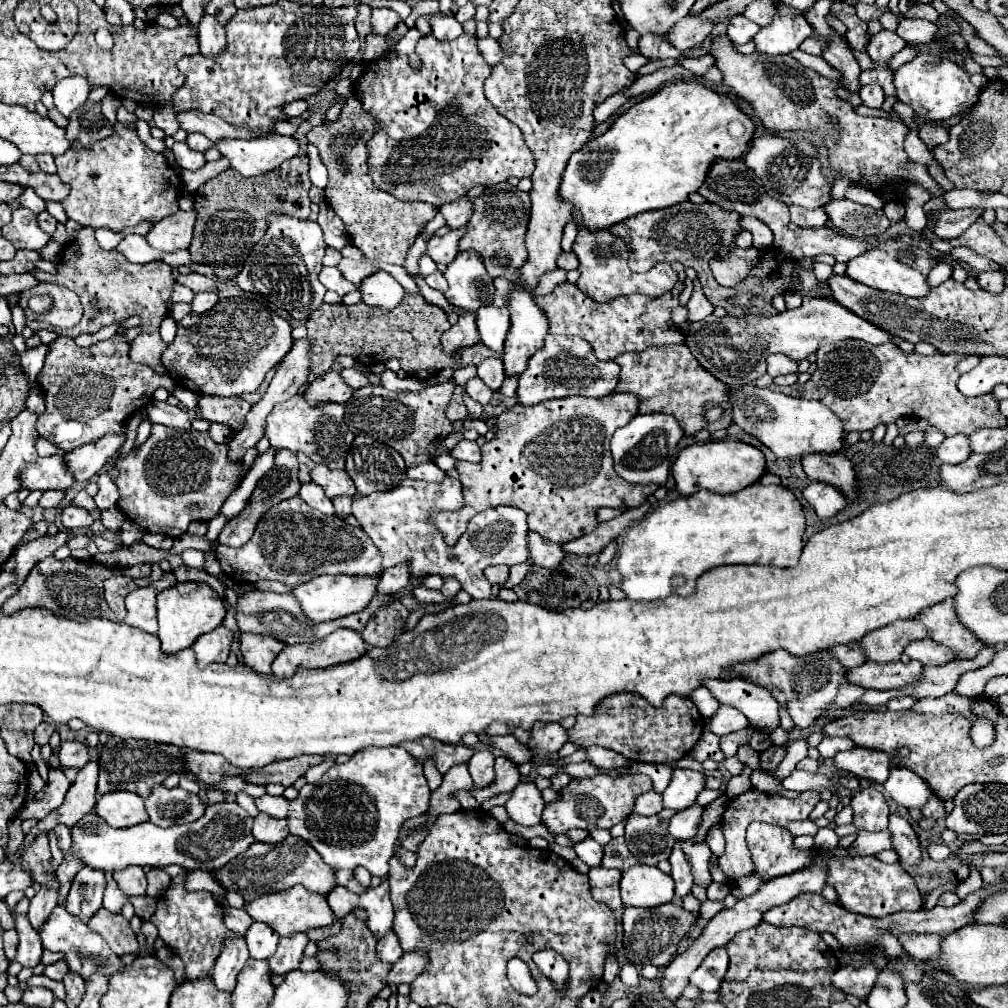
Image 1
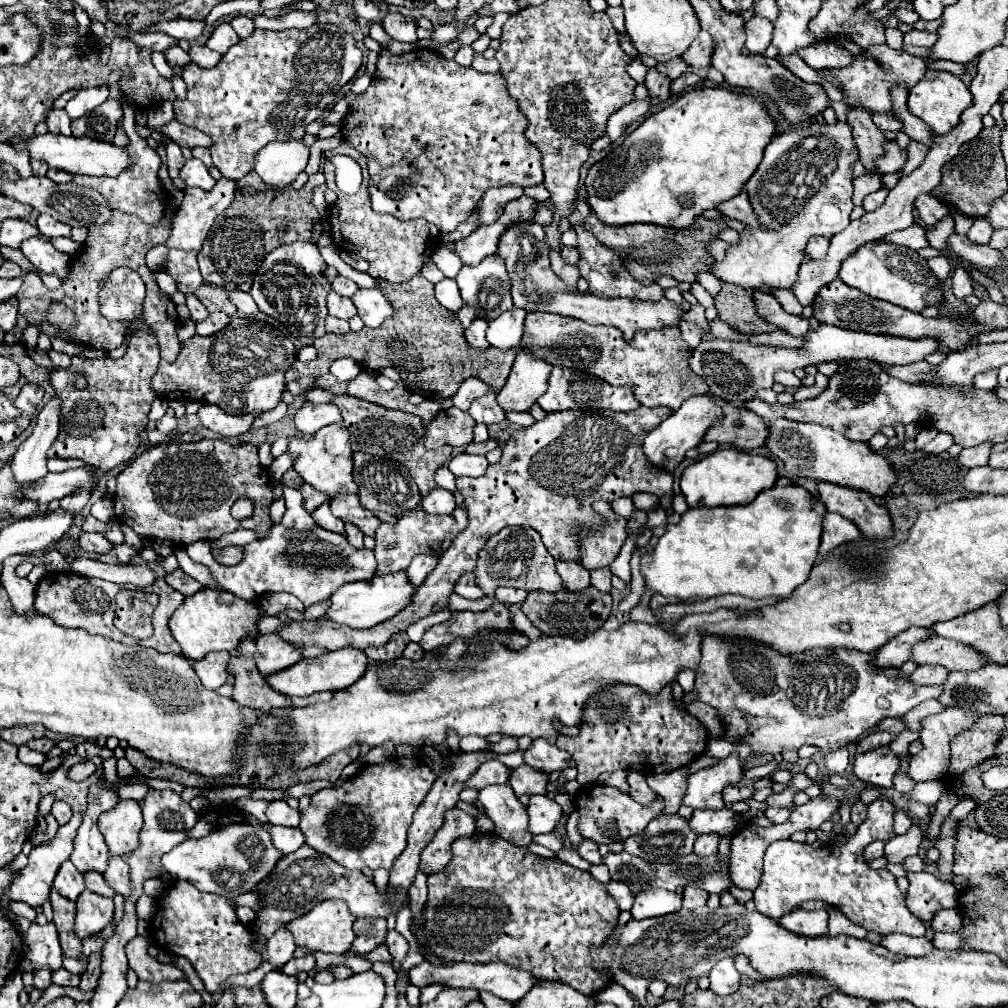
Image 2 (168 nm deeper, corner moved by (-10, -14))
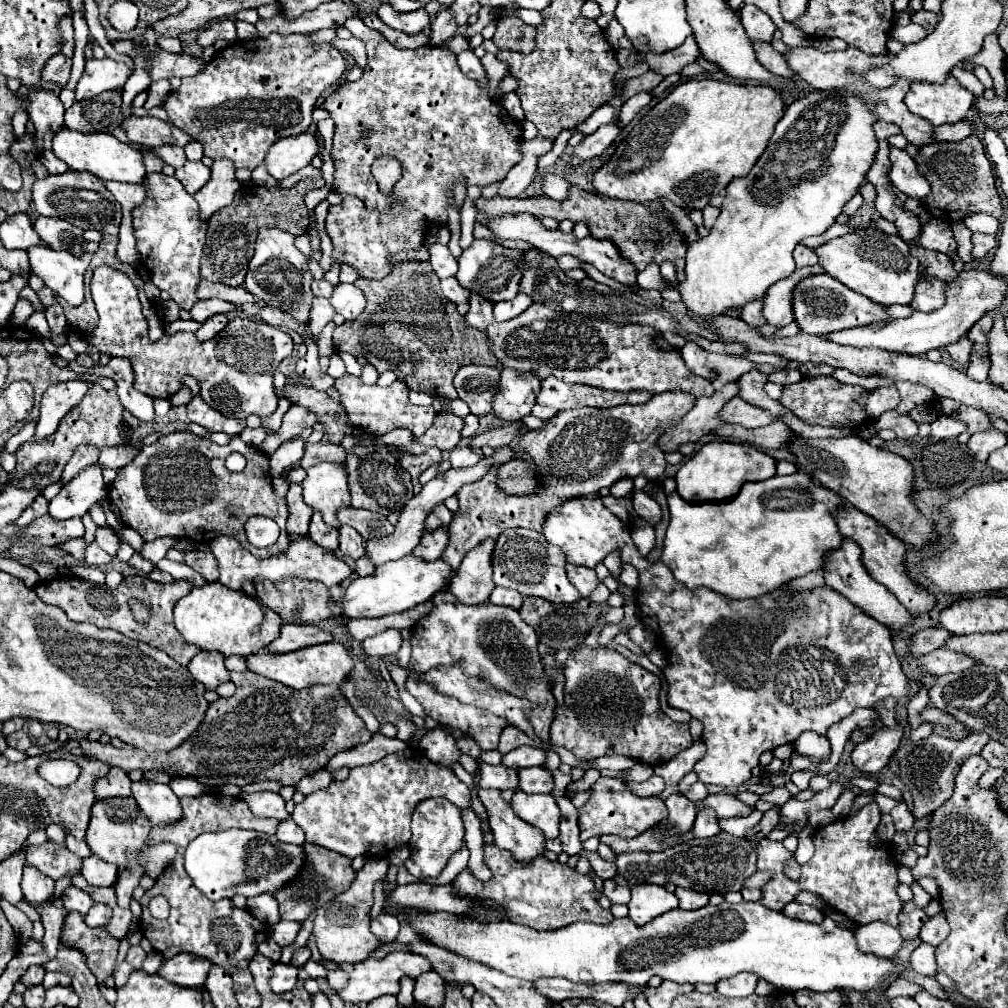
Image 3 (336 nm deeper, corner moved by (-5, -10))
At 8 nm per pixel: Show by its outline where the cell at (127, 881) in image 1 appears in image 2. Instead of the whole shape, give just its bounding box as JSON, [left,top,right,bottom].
[102,856,130,896]

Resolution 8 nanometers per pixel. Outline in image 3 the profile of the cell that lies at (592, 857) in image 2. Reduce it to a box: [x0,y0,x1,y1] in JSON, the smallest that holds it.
[555,796,583,856]

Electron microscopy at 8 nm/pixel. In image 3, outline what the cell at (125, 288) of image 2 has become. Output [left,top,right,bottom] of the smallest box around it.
[87,266,293,418]

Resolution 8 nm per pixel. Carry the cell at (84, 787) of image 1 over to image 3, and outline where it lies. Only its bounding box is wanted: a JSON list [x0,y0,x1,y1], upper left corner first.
[21,866,55,904]

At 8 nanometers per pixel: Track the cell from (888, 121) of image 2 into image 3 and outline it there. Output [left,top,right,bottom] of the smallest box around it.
[873,120,901,140]

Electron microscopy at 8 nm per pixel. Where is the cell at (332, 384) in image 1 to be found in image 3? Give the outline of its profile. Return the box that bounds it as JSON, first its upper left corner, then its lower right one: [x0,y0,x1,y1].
[261,406,317,454]

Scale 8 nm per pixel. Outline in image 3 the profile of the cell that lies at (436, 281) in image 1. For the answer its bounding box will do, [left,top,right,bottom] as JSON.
[439,278,469,304]

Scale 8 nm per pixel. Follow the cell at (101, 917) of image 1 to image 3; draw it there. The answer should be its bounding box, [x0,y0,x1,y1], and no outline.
[157,954,209,988]

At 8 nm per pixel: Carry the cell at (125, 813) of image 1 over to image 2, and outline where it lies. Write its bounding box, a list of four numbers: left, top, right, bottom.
[98,800,142,856]

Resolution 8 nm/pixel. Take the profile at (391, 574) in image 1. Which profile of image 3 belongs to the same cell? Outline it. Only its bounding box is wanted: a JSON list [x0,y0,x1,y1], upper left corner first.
[413,528,447,562]

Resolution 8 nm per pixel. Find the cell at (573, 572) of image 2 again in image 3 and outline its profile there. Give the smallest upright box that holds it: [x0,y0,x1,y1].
[565,564,597,598]

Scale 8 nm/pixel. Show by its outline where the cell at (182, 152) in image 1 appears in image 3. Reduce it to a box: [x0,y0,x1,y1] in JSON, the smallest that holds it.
[175,160,211,194]

